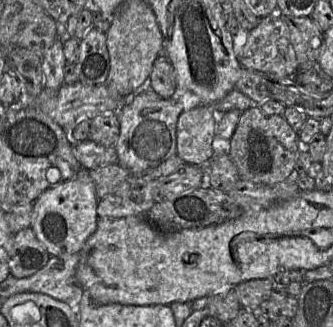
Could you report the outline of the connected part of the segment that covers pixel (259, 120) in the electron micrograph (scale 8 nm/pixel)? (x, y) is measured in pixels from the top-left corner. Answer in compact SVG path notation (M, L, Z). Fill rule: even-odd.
M255 103L242 112L238 125L229 142L229 155L237 167L240 179L261 184L275 184L290 177L300 150L299 134L291 128L283 115L266 114Z

